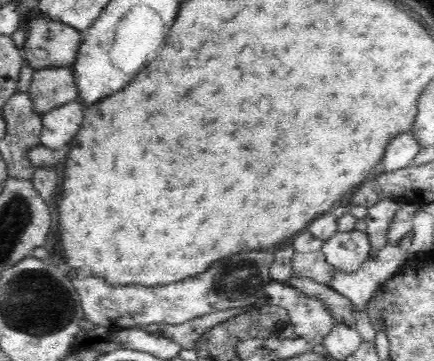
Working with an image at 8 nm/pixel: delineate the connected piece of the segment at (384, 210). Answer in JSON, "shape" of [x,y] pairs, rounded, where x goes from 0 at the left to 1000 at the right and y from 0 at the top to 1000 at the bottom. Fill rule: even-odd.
{"shape":[[[882,551],[869,568],[848,576],[843,601],[846,640],[850,659],[853,695],[878,695],[887,690],[887,679],[899,673],[892,662],[896,629],[906,618],[906,601],[919,579],[922,562],[912,554]]]}

